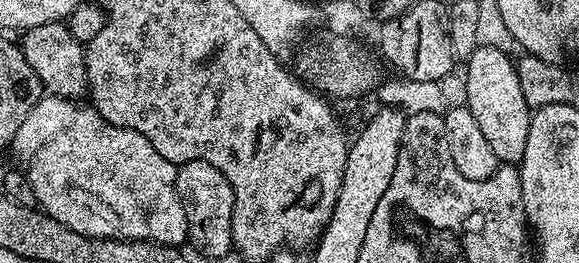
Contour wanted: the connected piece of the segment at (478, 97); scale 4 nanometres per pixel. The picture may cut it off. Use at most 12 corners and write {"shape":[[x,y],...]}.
{"shape":[[510,52],[464,62],[465,107],[502,164],[521,165],[532,109]]}

